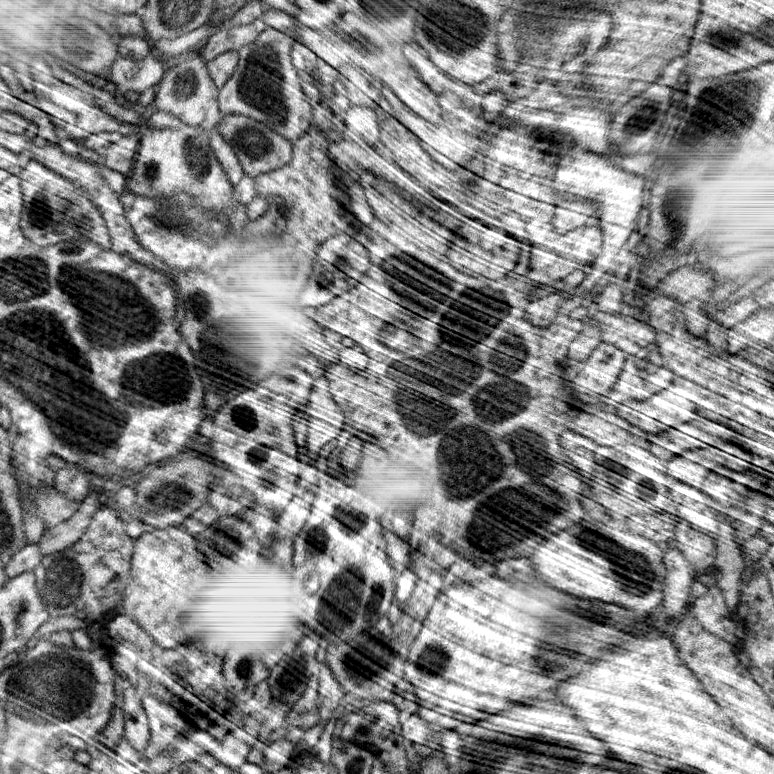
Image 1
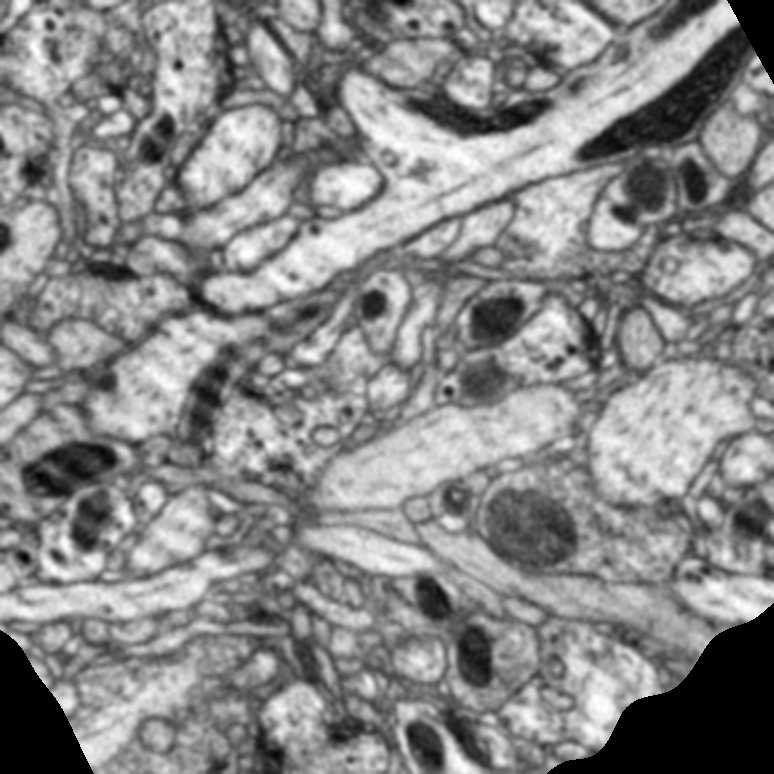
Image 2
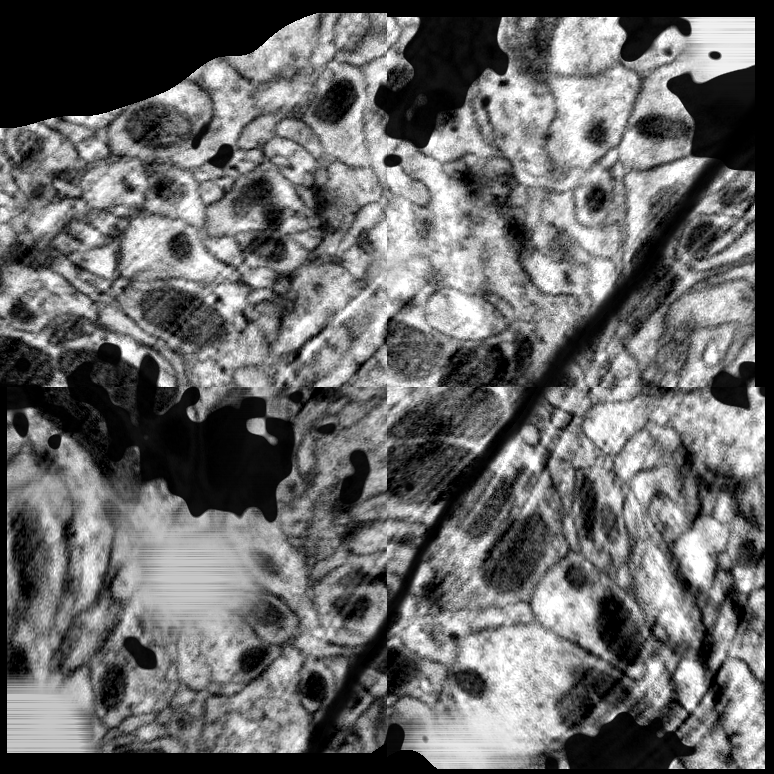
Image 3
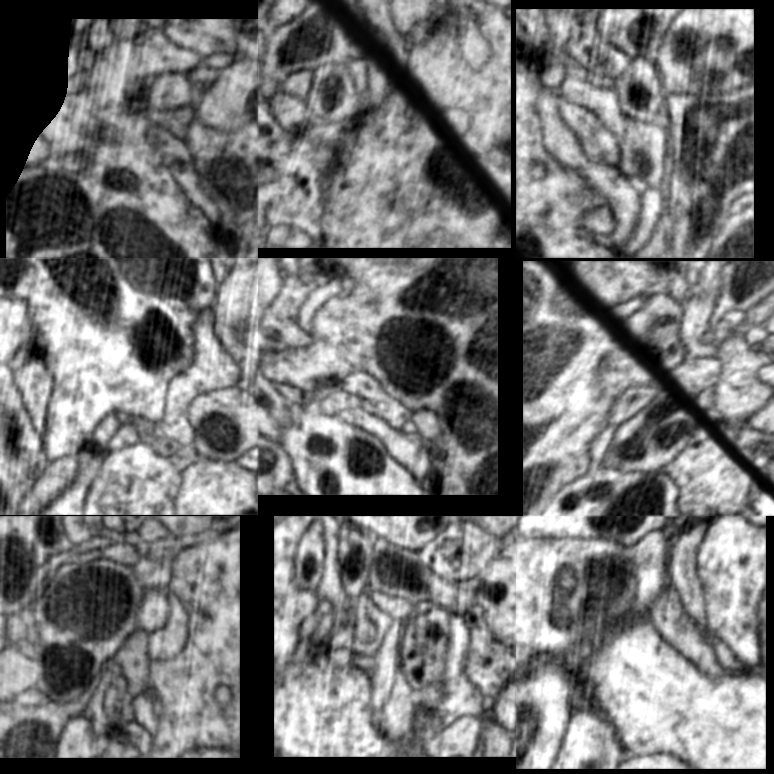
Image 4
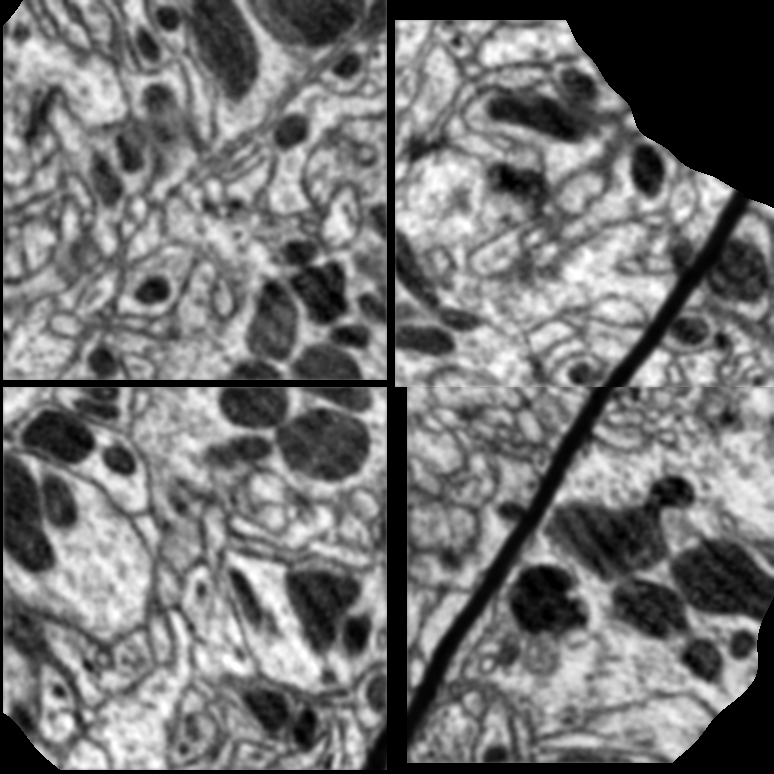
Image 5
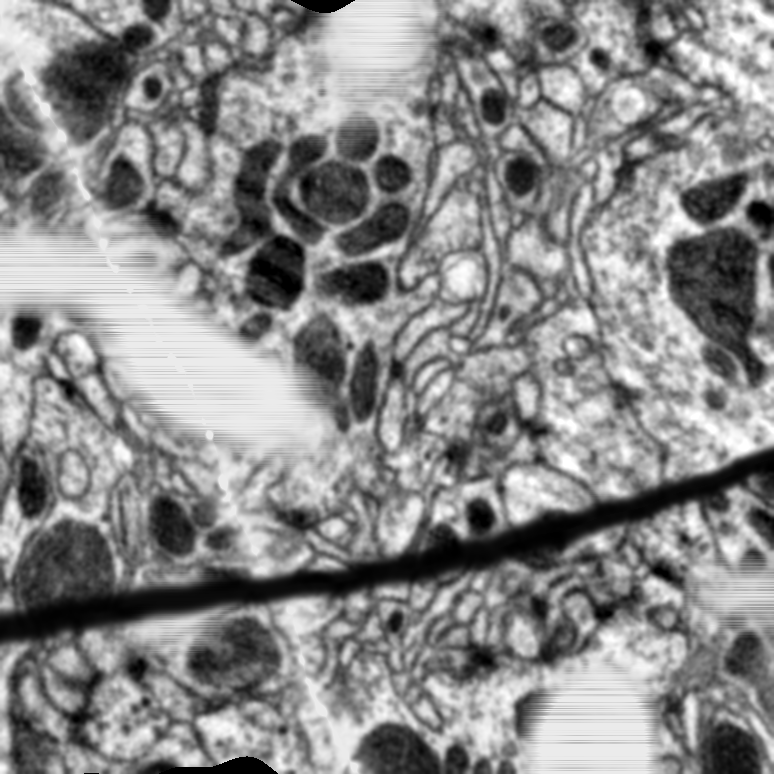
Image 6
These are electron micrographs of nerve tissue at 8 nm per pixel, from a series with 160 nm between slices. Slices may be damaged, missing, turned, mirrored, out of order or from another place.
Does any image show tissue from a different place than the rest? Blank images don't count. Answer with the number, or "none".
2

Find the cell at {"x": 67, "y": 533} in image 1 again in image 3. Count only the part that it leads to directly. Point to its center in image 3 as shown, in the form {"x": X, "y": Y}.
{"x": 82, "y": 644}

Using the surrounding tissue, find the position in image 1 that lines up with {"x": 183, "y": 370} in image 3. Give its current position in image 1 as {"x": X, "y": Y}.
{"x": 182, "y": 281}

